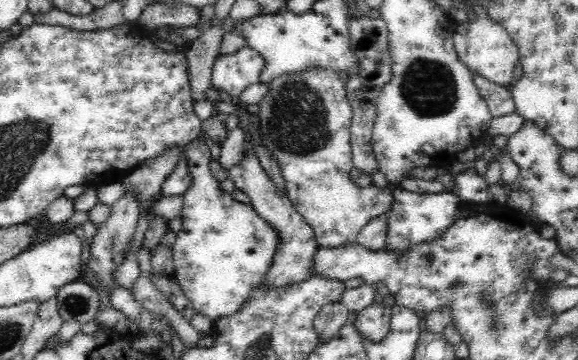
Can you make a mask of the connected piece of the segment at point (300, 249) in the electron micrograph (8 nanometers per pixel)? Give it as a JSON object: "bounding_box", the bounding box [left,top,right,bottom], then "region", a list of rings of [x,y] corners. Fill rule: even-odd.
{"bounding_box":[227,142,320,287],"region":[[[248,142],[245,158],[238,165],[227,169],[227,177],[234,182],[235,189],[248,195],[249,205],[254,209],[254,212],[262,216],[278,234],[278,245],[274,249],[273,262],[263,283],[267,287],[280,287],[280,285],[290,283],[311,281],[314,276],[314,256],[316,250],[320,248],[314,230],[292,206],[288,197],[281,193],[275,183],[266,175]]]}

